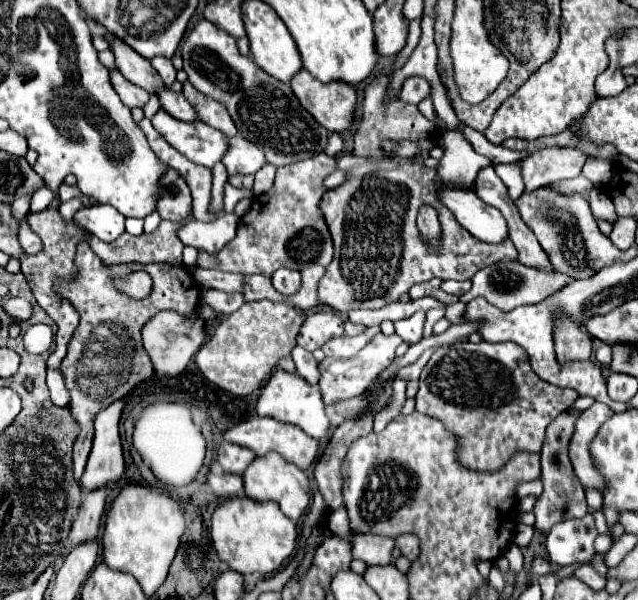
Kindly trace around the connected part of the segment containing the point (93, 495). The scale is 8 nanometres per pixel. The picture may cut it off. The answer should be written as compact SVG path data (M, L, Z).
M108 486L88 490L84 494L78 516L76 516L76 520L72 524L72 530L70 530L70 536L68 536L72 546L96 536L96 532L100 528L100 522L102 522L102 516L104 516L106 506L108 506L108 498L110 498L110 488Z

